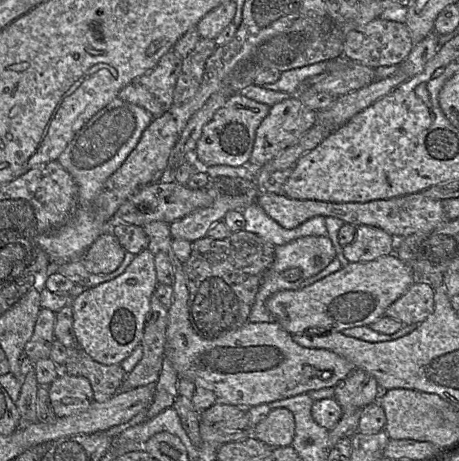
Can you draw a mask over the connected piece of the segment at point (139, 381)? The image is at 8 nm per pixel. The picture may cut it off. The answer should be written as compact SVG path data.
M153 294L141 340L143 355L134 369L124 379L121 390L154 386L165 356L168 309Z

